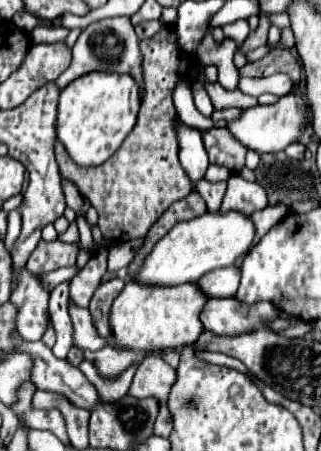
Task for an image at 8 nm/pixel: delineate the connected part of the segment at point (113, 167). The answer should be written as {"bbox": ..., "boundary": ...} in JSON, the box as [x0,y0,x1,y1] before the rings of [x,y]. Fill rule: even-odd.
{"bbox":[55,26,191,242],"boundary":[[[165,26],[161,30],[161,36],[153,36],[147,40],[139,42],[141,54],[143,54],[143,102],[141,102],[141,110],[139,110],[139,118],[135,128],[131,130],[131,134],[125,138],[123,146],[101,166],[93,166],[93,168],[79,168],[65,152],[63,144],[57,142],[55,144],[55,158],[59,164],[59,172],[63,178],[69,178],[77,184],[79,192],[95,206],[95,210],[99,212],[99,228],[103,232],[103,236],[107,240],[113,242],[129,242],[135,238],[143,238],[145,232],[151,228],[151,224],[165,212],[165,208],[169,208],[173,202],[185,198],[191,194],[191,180],[185,174],[185,170],[179,164],[177,152],[177,138],[173,136],[173,116],[175,108],[173,108],[173,100],[171,100],[171,92],[175,88],[175,82],[179,80],[179,76],[183,78],[185,74],[189,74],[189,70],[181,70],[187,68],[185,58],[177,46],[177,36],[173,36],[173,28]]]}

